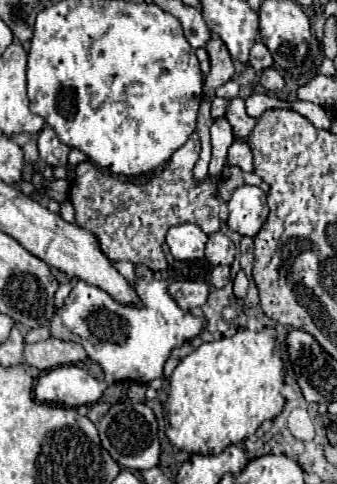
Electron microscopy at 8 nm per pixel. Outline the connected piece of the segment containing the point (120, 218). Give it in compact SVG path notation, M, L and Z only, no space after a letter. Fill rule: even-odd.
M193 132L189 140L171 156L161 174L143 186L123 182L123 178L91 162L81 162L75 170L77 176L69 192L69 200L75 208L75 224L97 238L101 252L111 262L129 260L145 264L151 270L165 270L167 260L161 246L167 230L171 228L171 214L173 226L189 222L201 226L207 234L219 230L219 200L213 196L217 186L209 182L209 178L203 184L193 180L191 170L199 158L199 150L199 136Z

